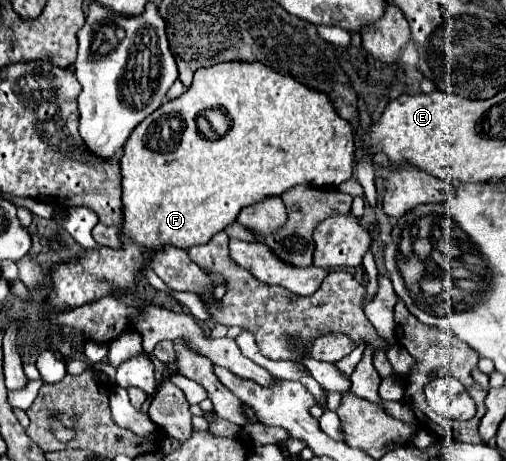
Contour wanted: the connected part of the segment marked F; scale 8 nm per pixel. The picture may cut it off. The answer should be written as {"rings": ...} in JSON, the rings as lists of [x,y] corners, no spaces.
{"rings":[[[220,63],[216,67],[196,71],[194,83],[184,95],[180,95],[174,101],[166,101],[160,107],[160,111],[154,111],[152,115],[148,115],[148,119],[144,119],[136,127],[136,131],[128,137],[128,143],[124,145],[124,157],[120,159],[120,167],[122,167],[122,175],[124,175],[122,177],[122,201],[124,201],[122,235],[126,239],[124,247],[122,247],[122,251],[120,249],[114,251],[110,247],[100,247],[100,249],[94,249],[94,251],[88,249],[88,251],[84,251],[80,261],[56,265],[52,275],[50,275],[52,285],[50,285],[50,293],[48,293],[48,301],[46,301],[48,311],[58,311],[62,307],[80,307],[82,303],[96,301],[100,297],[110,295],[112,291],[124,293],[126,289],[134,289],[136,277],[140,275],[140,269],[144,265],[148,265],[148,263],[144,263],[144,251],[150,251],[150,247],[162,247],[164,243],[172,243],[174,247],[180,247],[180,249],[188,249],[188,247],[194,247],[194,245],[208,243],[212,235],[216,235],[218,231],[222,231],[224,227],[234,223],[238,213],[244,207],[264,199],[266,195],[282,195],[286,189],[290,189],[294,185],[300,185],[300,183],[308,183],[314,189],[338,187],[342,181],[346,181],[354,175],[354,133],[352,133],[352,125],[336,115],[336,111],[334,111],[334,107],[332,107],[332,103],[326,95],[320,95],[318,91],[312,91],[312,89],[304,87],[296,79],[288,79],[280,73],[274,73],[272,69],[264,67],[262,63]]]}

